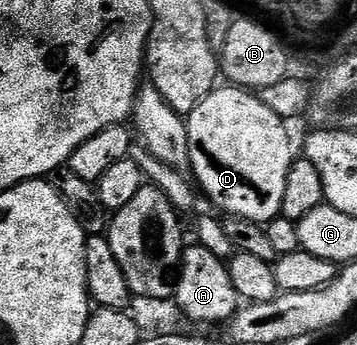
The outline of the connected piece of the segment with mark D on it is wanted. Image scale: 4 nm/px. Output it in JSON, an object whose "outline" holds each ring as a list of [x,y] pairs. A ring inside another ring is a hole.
{"outline":[[[216,87],[192,113],[186,114],[189,139],[189,163],[198,188],[220,209],[220,214],[240,221],[252,221],[261,226],[281,214],[281,198],[285,196],[285,179],[293,160],[291,137],[284,118],[265,107],[262,96],[238,87]]]}

